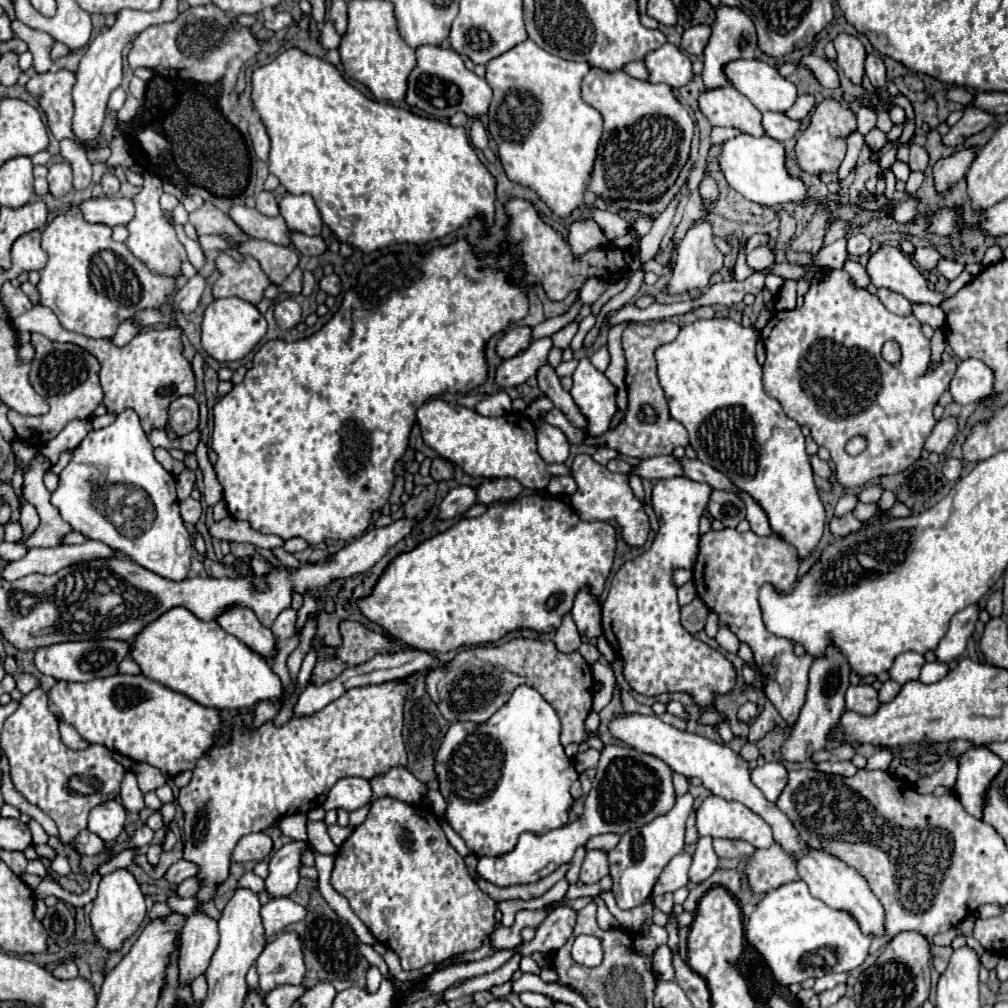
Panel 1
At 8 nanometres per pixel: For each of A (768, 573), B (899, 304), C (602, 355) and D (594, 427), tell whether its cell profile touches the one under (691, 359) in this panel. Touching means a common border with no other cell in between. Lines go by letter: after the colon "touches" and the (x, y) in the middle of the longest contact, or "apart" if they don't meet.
A: touches (791, 545)
B: apart
C: apart
D: apart

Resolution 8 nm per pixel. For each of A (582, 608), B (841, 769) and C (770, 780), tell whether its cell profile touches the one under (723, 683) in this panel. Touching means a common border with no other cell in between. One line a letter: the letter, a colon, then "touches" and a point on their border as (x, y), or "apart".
A: touches (600, 619)
B: apart
C: apart

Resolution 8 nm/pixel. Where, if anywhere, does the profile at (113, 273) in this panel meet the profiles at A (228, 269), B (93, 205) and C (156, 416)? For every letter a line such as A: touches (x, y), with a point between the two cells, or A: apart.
A: apart
B: touches (91, 222)
C: touches (70, 329)

